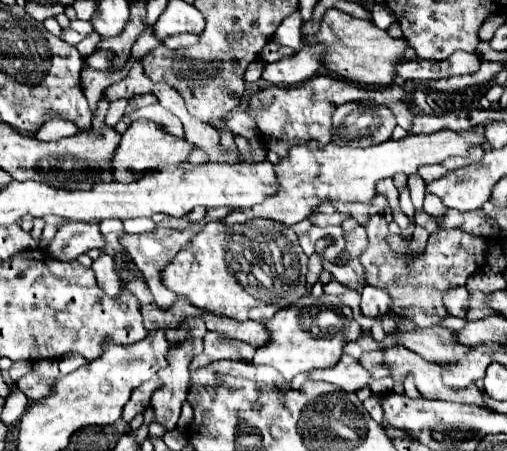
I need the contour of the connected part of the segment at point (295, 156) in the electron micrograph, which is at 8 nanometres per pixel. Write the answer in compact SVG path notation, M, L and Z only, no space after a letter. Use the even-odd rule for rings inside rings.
M440 130L434 134L412 134L404 140L386 140L376 146L356 148L356 146L316 146L300 144L288 150L288 156L280 158L274 164L278 192L264 200L260 206L254 206L254 216L268 218L292 226L310 216L312 208L330 200L330 202L364 202L370 204L376 196L376 182L382 178L392 178L396 172L416 174L424 164L438 164L446 156L466 156L470 146L480 146L486 142L482 132L452 132Z

